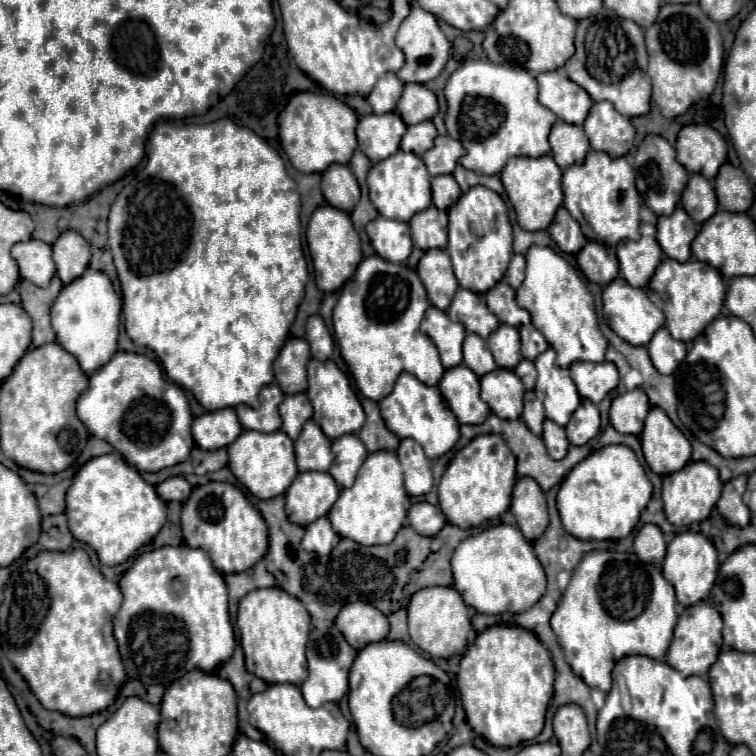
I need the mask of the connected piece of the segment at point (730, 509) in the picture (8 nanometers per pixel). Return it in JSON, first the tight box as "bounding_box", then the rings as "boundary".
{"bounding_box":[716,475,750,527],"boundary":[[[746,475],[734,477],[722,487],[722,497],[718,499],[716,507],[730,525],[746,527],[750,523],[750,511],[742,501],[744,489],[746,489]]]}

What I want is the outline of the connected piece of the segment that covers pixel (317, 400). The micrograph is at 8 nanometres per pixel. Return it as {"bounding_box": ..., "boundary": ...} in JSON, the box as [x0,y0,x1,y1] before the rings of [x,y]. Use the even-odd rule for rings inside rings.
{"bounding_box":[306,359,366,439],"boundary":[[[310,359],[306,395],[310,397],[310,401],[314,405],[314,421],[320,425],[320,429],[330,439],[336,439],[346,433],[358,433],[360,427],[366,423],[366,413],[350,385],[350,379],[346,377],[344,371],[340,371],[340,367],[332,359],[330,361]]]}

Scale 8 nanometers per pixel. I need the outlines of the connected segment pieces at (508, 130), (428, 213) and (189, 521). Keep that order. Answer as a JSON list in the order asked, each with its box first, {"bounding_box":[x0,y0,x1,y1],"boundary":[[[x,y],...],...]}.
[{"bounding_box":[444,59,556,175],"boundary":[[[484,59],[462,63],[448,79],[444,89],[448,111],[446,111],[446,129],[448,135],[458,139],[464,147],[462,165],[476,173],[498,175],[510,157],[542,157],[550,153],[548,133],[556,121],[554,113],[540,105],[536,79],[526,73],[526,69],[510,69],[504,65],[494,65]]]},{"bounding_box":[408,205,446,251],"boundary":[[[430,205],[428,209],[416,213],[408,225],[414,237],[414,245],[422,251],[446,247],[446,211],[434,209],[434,205]]]},{"bounding_box":[180,481,268,575],"boundary":[[[210,481],[206,485],[194,487],[186,505],[182,507],[180,525],[186,545],[208,551],[212,565],[222,575],[250,569],[268,549],[266,521],[244,497],[244,493],[230,483]]]}]

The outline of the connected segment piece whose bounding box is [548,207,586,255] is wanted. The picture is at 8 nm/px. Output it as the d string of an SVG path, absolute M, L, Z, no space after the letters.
M564 207L558 209L554 221L548 227L548 233L554 239L554 243L558 245L558 249L564 253L574 255L586 243L586 237L580 231L580 225L570 217L570 213Z

